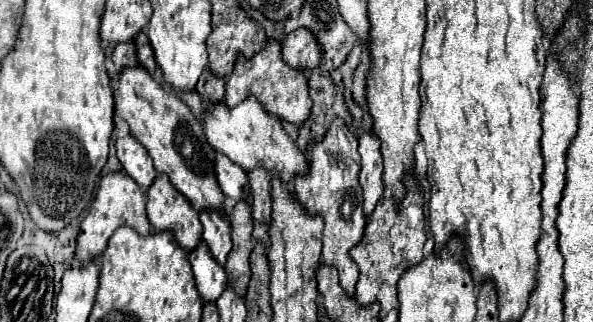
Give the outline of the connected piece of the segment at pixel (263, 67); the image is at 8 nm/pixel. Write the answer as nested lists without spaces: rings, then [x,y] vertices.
[[[269,39],[263,45],[263,49],[257,55],[253,55],[251,59],[239,57],[233,73],[229,75],[229,81],[227,81],[225,89],[227,89],[225,103],[229,107],[235,107],[245,97],[255,95],[261,101],[261,105],[265,107],[267,113],[273,113],[279,119],[285,119],[289,123],[303,123],[309,117],[311,105],[313,105],[313,101],[309,97],[309,85],[307,85],[305,69],[287,65],[285,59],[283,59],[281,41],[275,41],[275,39]]]

